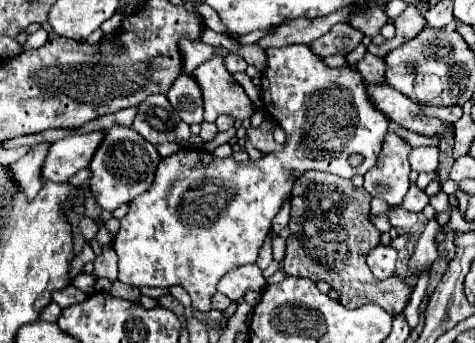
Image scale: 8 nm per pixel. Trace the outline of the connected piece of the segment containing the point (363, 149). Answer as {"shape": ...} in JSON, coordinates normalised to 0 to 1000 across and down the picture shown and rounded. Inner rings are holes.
{"shape":[[[602,131],[602,137],[585,137],[585,143],[564,143],[560,149],[560,201],[552,207],[552,300],[556,300],[556,318],[568,341],[577,341],[585,353],[585,364],[602,382],[606,394],[606,411],[602,411],[602,429],[598,440],[577,440],[577,446],[560,446],[547,469],[522,469],[522,475],[497,475],[488,458],[480,464],[459,464],[451,458],[446,446],[429,446],[429,440],[413,440],[413,434],[387,434],[387,440],[375,440],[349,464],[337,469],[337,487],[328,493],[328,528],[320,534],[320,545],[286,574],[278,592],[274,592],[274,615],[265,621],[265,633],[253,638],[253,673],[248,685],[240,691],[240,732],[248,738],[248,819],[265,825],[265,831],[278,831],[278,837],[362,837],[362,831],[379,831],[396,848],[396,860],[404,866],[404,889],[408,901],[421,901],[421,907],[442,907],[442,866],[446,854],[455,854],[455,831],[459,819],[488,784],[497,778],[509,778],[509,773],[522,773],[522,767],[539,767],[539,749],[543,749],[543,732],[560,697],[560,685],[568,679],[568,662],[573,662],[573,638],[577,627],[585,621],[589,598],[598,592],[598,580],[611,569],[615,557],[615,534],[627,510],[636,510],[640,499],[691,499],[691,504],[703,504],[703,510],[716,510],[724,522],[741,522],[749,510],[766,510],[783,481],[792,481],[792,464],[800,452],[800,434],[804,434],[804,411],[808,411],[808,394],[817,388],[817,364],[821,364],[821,347],[796,324],[787,312],[787,300],[779,294],[779,277],[771,265],[771,242],[762,230],[762,219],[745,201],[728,201],[728,195],[691,195],[682,184],[682,166],[665,160],[653,131]],[[741,446],[758,446],[766,458],[766,475],[758,487],[741,487],[733,475],[733,458]]]}

